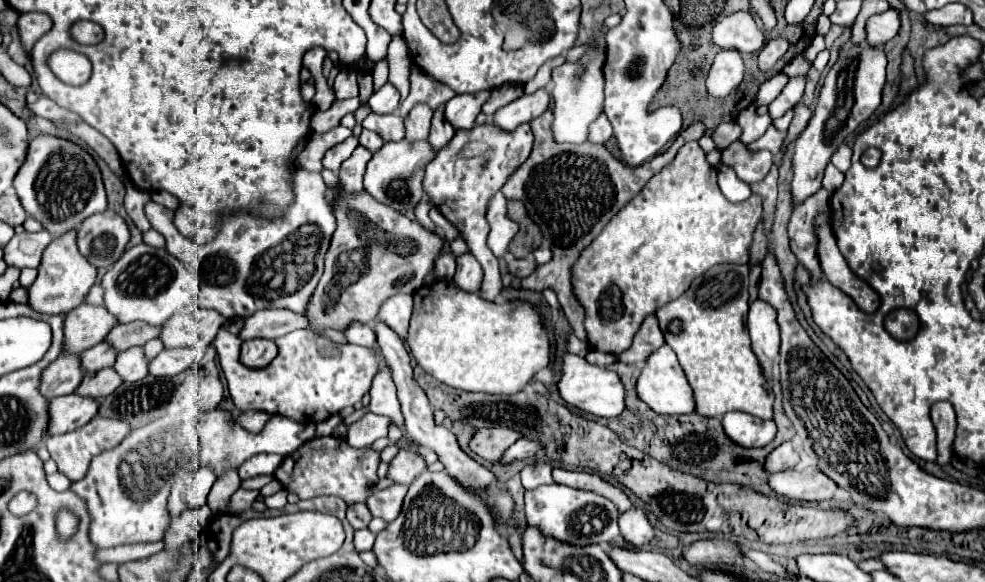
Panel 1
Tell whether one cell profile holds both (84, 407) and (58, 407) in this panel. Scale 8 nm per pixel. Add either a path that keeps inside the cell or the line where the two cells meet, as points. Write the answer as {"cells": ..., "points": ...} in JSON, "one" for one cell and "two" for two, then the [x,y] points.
{"cells":"one","points":[[71,412]]}

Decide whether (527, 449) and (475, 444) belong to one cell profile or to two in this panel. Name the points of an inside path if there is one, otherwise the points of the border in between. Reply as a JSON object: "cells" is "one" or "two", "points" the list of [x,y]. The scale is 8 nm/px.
{"cells":"two","points":[[499,461],[501,459],[501,456],[505,453],[505,450],[509,448],[511,444],[514,444],[519,438],[522,437]]}

